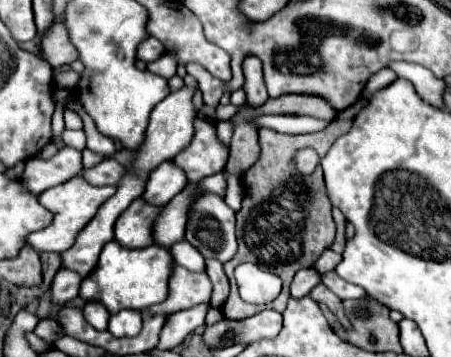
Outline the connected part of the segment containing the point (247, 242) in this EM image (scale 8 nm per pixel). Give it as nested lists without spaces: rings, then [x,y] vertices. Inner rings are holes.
[[[335,119],[331,121],[323,131],[319,133],[307,133],[307,135],[281,135],[273,129],[259,129],[259,145],[261,145],[261,157],[259,161],[249,167],[243,175],[243,185],[245,185],[245,199],[243,199],[243,207],[237,213],[237,241],[239,241],[239,251],[237,255],[225,265],[225,273],[231,281],[231,293],[229,299],[223,305],[223,317],[227,319],[247,319],[263,309],[273,309],[277,307],[277,311],[283,311],[283,307],[287,305],[287,301],[273,301],[269,305],[249,305],[245,301],[241,301],[239,293],[237,293],[237,283],[233,277],[233,271],[239,263],[245,261],[253,261],[253,263],[269,263],[269,269],[277,275],[293,275],[295,270],[303,269],[303,267],[313,267],[315,259],[333,243],[335,239],[335,221],[331,217],[331,201],[327,199],[327,189],[325,189],[325,181],[323,181],[323,171],[321,167],[317,167],[311,175],[301,175],[295,165],[293,165],[293,157],[299,149],[303,147],[313,147],[317,151],[319,157],[325,157],[325,153],[329,151],[329,147],[335,143],[337,137],[341,137],[343,133],[347,133],[353,125],[353,119]]]

